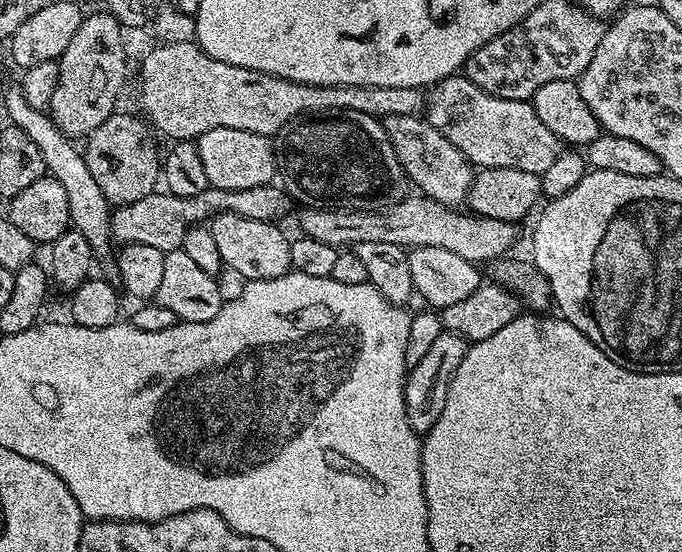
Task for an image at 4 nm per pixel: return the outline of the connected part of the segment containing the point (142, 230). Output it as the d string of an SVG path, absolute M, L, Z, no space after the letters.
M275 183L266 186L250 186L250 190L222 190L208 187L202 194L174 196L167 190L157 190L138 198L138 202L121 204L112 213L112 238L117 245L142 244L154 246L154 250L175 252L184 243L184 235L191 228L210 222L218 214L238 214L242 218L283 221L283 216L294 208L294 201L283 187Z

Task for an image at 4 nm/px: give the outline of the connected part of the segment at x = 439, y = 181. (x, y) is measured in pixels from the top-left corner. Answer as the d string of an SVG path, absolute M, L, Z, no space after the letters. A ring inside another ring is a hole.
M388 115L382 123L394 154L415 189L448 207L459 207L467 199L475 176L473 165L441 131L419 115Z

